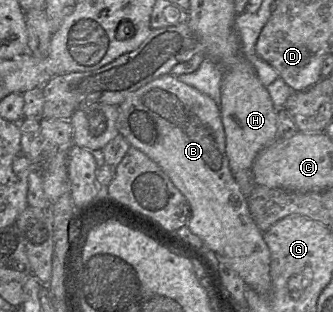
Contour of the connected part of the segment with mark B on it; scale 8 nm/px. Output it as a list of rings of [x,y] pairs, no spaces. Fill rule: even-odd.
[[[165,74],[130,93],[118,106],[117,130],[130,146],[154,161],[187,199],[190,231],[228,259],[247,288],[268,292],[270,251],[230,169],[219,106],[176,76]]]

